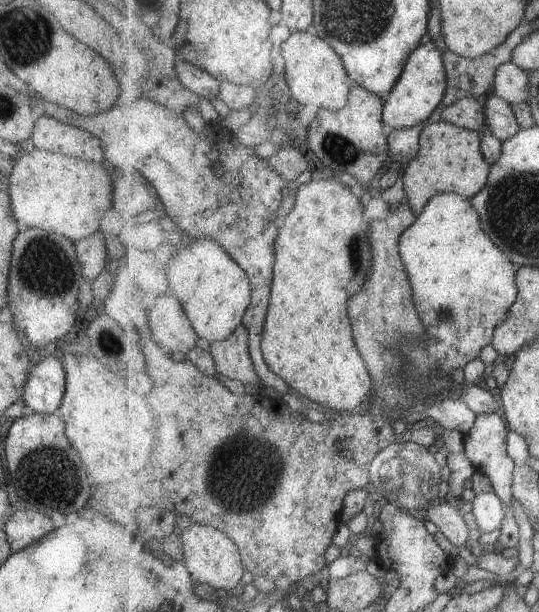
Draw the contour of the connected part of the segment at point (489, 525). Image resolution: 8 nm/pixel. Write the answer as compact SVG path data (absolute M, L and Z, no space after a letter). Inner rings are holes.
M494 491L477 494L471 512L477 521L480 534L490 534L494 530L500 530L504 522L505 507Z

